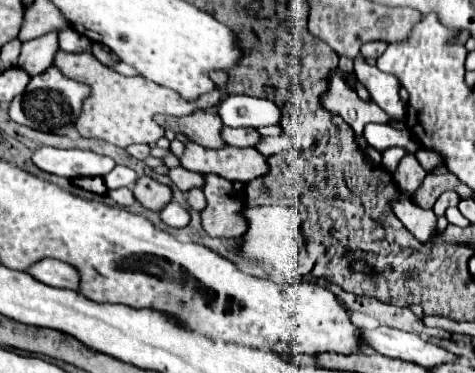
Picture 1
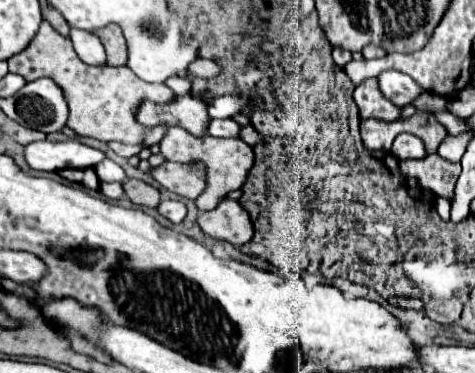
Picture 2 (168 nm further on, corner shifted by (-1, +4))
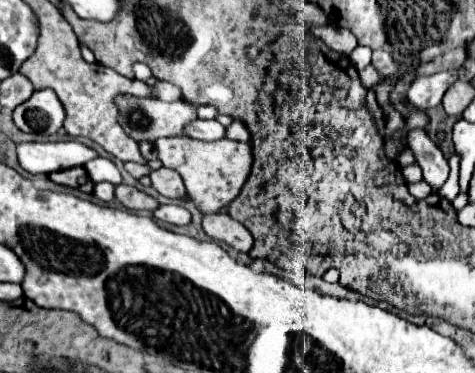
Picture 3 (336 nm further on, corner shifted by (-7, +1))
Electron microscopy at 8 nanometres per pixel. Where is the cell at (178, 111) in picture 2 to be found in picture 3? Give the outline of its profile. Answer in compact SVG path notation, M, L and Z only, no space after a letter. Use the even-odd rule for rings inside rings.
M120 95L120 97L116 97L116 107L118 107L120 127L128 133L128 137L132 137L138 143L142 143L142 141L152 143L158 137L184 135L184 125L188 125L190 121L196 119L194 105L184 99L166 103L166 101L158 101L158 99L150 99L150 97L142 99L142 97L134 97L134 95Z

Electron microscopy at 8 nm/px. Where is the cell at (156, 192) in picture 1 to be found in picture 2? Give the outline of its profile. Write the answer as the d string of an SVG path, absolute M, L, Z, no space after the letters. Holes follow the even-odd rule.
M126 180L124 182L124 192L138 206L156 208L160 204L160 192L154 186L142 182L142 180Z

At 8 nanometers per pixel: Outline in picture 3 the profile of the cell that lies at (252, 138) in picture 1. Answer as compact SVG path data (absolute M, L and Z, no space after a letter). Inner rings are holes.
M198 119L184 129L184 135L200 141L216 141L224 137L224 127L216 119Z

